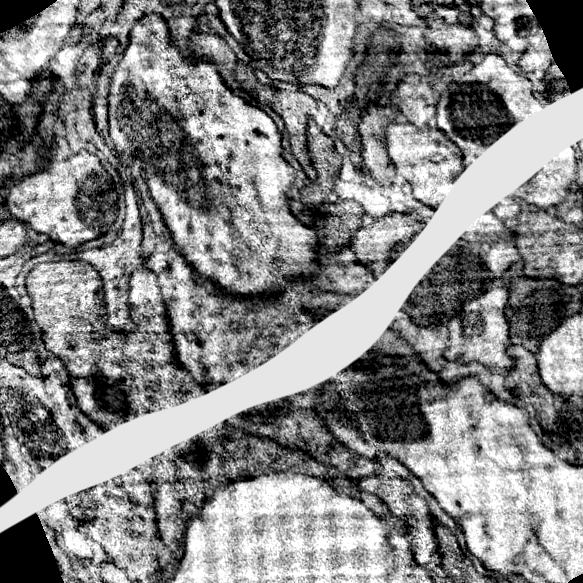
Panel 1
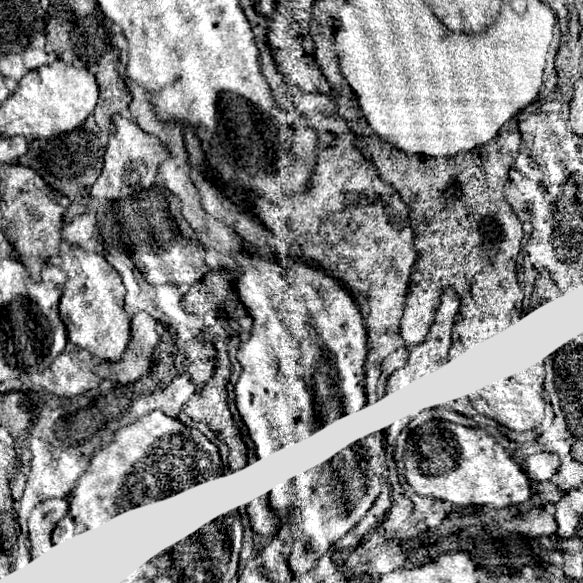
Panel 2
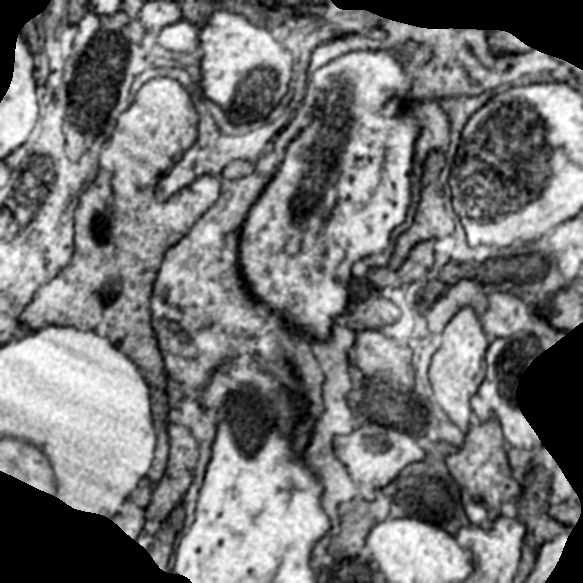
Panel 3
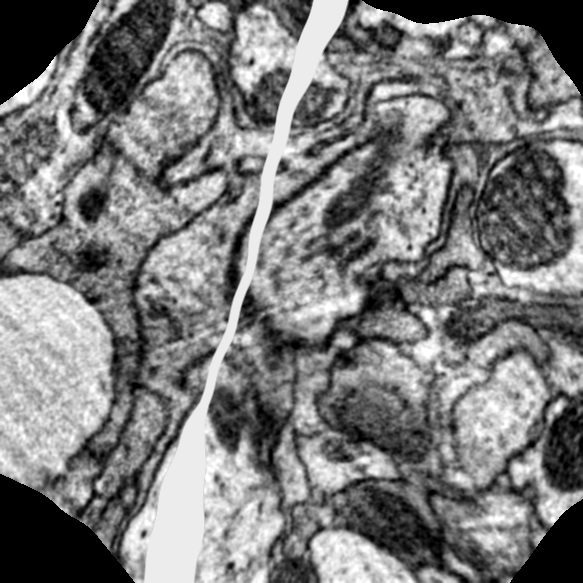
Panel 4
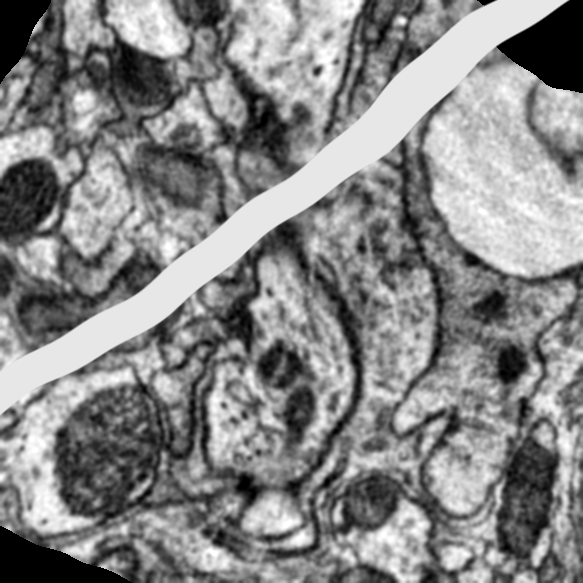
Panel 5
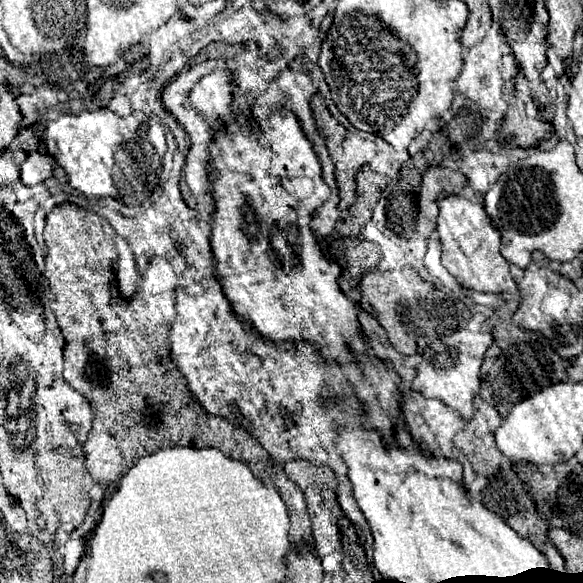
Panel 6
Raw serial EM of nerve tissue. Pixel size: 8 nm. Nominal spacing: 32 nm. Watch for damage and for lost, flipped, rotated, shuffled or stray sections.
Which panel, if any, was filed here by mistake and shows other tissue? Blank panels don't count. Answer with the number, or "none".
none

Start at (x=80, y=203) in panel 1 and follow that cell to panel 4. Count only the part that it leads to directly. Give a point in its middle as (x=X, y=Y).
(x=271, y=66)

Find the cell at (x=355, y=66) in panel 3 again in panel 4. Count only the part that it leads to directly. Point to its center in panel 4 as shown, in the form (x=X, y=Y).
(x=385, y=198)

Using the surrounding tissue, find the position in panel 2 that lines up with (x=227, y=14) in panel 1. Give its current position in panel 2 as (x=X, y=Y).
(x=236, y=551)

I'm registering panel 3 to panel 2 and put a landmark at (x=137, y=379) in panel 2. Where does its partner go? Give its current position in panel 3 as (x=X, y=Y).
(x=467, y=278)

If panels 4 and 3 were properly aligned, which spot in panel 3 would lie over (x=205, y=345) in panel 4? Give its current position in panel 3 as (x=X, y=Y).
(x=227, y=359)

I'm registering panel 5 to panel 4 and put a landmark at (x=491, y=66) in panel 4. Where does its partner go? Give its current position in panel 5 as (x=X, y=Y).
(x=193, y=582)

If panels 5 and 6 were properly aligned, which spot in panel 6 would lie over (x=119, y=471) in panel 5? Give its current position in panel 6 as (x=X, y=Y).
(x=350, y=57)

